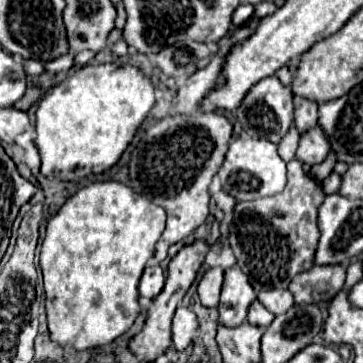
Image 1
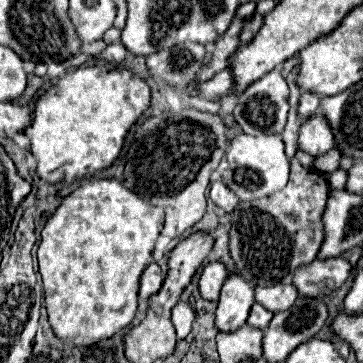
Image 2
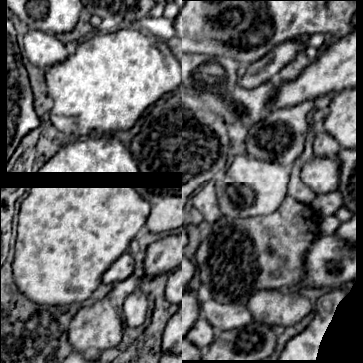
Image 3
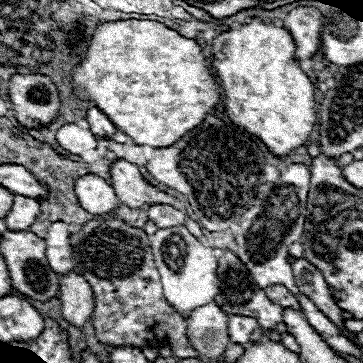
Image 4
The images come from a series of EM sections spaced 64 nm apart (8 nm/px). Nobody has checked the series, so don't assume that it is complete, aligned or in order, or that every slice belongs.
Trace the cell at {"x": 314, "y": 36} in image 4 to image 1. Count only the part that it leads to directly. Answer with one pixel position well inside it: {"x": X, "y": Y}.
{"x": 8, "y": 124}

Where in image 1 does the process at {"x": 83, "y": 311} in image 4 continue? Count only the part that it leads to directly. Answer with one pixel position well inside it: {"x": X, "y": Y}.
{"x": 317, "y": 285}

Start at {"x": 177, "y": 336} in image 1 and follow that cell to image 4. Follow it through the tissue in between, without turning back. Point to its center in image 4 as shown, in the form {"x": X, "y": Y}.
{"x": 74, "y": 140}

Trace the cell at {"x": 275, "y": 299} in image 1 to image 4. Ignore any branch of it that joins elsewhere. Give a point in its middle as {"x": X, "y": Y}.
{"x": 57, "y": 250}

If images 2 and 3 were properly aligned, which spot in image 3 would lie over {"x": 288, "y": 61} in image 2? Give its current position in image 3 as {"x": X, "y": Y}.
{"x": 315, "y": 104}

